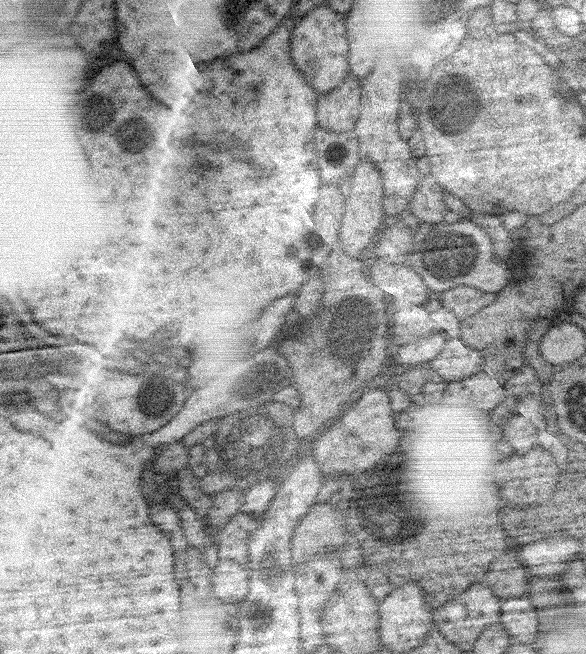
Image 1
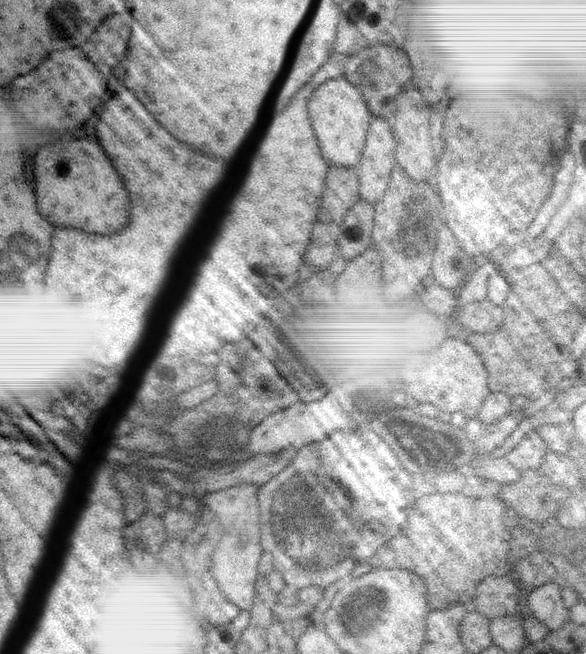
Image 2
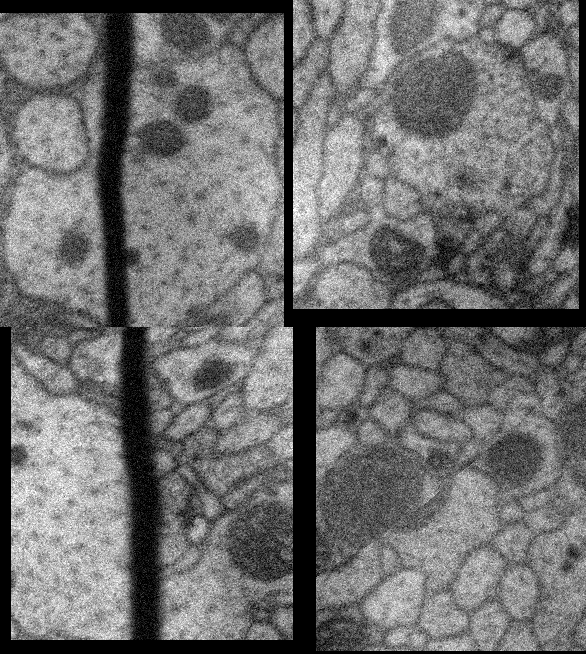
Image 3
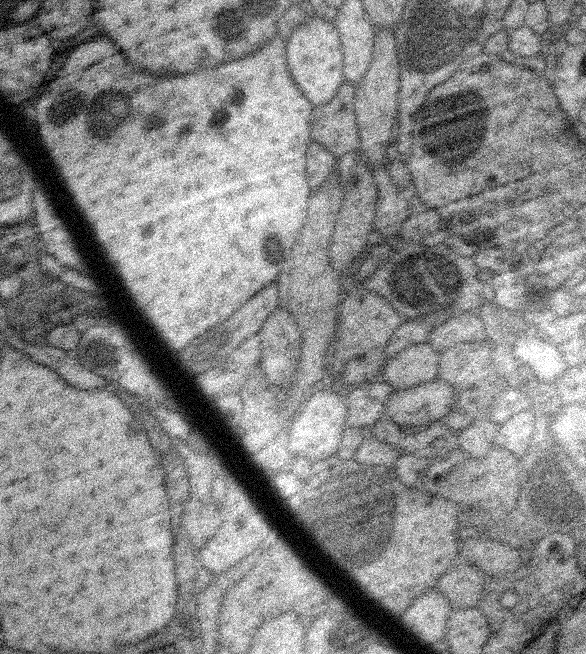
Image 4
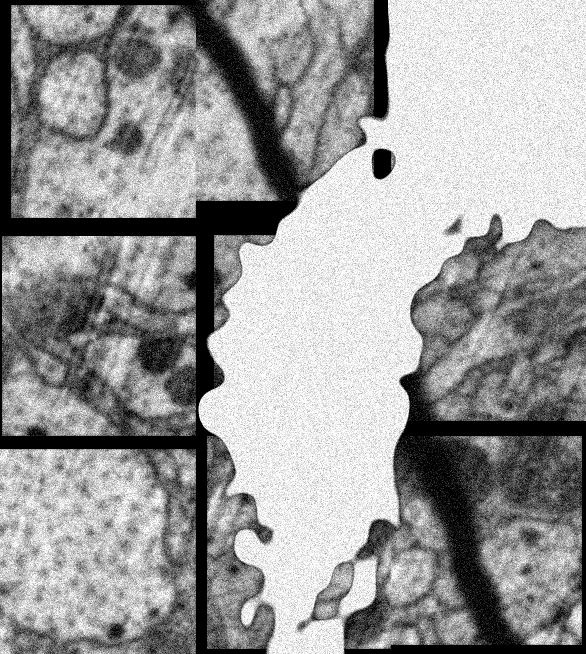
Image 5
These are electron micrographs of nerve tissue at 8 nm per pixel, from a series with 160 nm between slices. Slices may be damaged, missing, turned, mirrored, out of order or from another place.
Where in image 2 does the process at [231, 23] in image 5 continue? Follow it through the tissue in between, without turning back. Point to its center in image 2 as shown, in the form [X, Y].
[339, 111]

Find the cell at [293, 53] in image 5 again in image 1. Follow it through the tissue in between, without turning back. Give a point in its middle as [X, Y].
[338, 112]

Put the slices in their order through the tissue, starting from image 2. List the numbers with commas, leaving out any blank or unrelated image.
2, 1, 4, 3, 5

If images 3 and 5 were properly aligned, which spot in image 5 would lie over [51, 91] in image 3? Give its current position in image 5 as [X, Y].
[74, 64]

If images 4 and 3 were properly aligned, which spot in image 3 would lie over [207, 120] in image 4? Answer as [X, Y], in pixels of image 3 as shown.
[165, 138]

